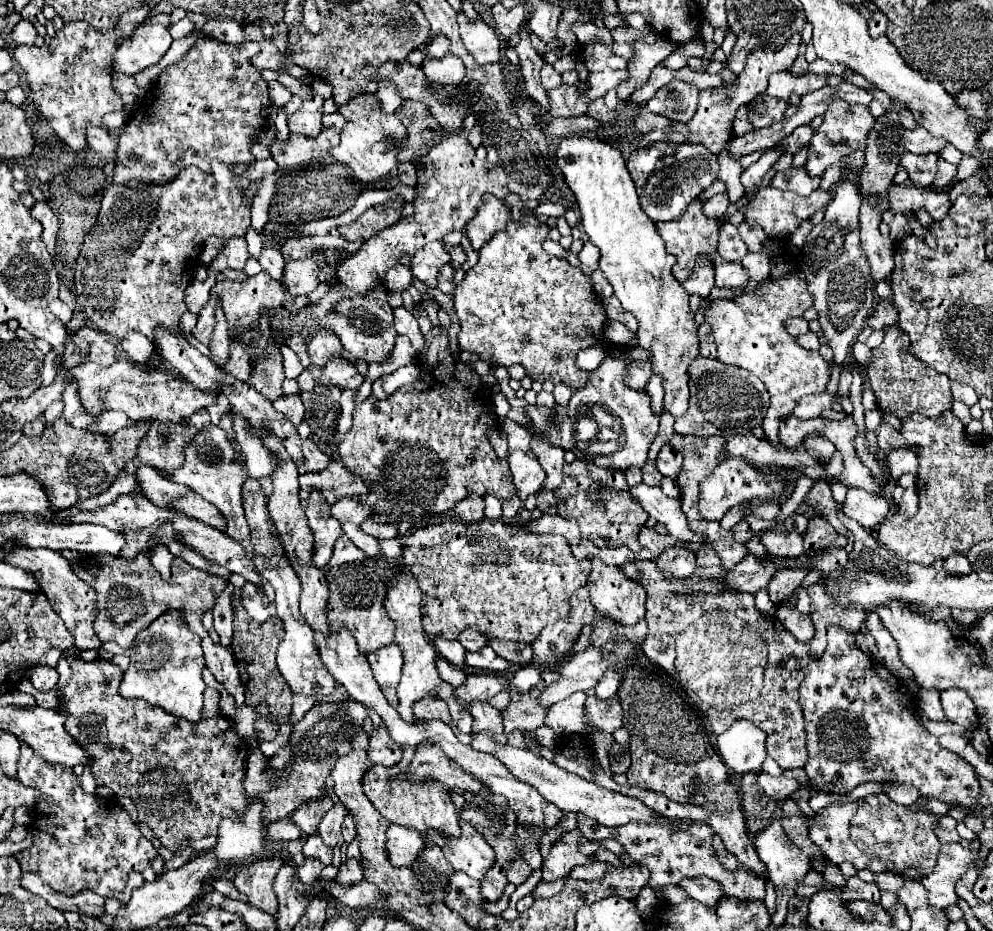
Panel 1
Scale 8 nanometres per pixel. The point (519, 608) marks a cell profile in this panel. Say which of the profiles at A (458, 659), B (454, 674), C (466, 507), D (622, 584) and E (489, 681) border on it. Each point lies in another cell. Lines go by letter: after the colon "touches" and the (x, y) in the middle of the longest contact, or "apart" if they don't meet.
A: touches (443, 637)
B: apart
C: touches (466, 522)
D: touches (590, 564)
E: apart

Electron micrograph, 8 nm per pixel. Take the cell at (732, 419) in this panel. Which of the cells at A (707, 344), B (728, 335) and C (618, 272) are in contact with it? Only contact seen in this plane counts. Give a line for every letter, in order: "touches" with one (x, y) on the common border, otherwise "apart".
A: touches (706, 356)
B: touches (756, 377)
C: touches (688, 386)

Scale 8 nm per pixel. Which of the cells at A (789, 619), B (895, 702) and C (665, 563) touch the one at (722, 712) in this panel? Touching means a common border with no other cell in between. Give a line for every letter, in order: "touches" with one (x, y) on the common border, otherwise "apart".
A: touches (792, 634)
B: touches (804, 678)
C: touches (661, 572)

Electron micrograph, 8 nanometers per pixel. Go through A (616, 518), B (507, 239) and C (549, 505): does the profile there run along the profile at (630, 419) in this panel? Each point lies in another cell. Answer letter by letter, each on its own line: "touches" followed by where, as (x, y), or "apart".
A: touches (599, 465)
B: touches (584, 382)
C: apart

